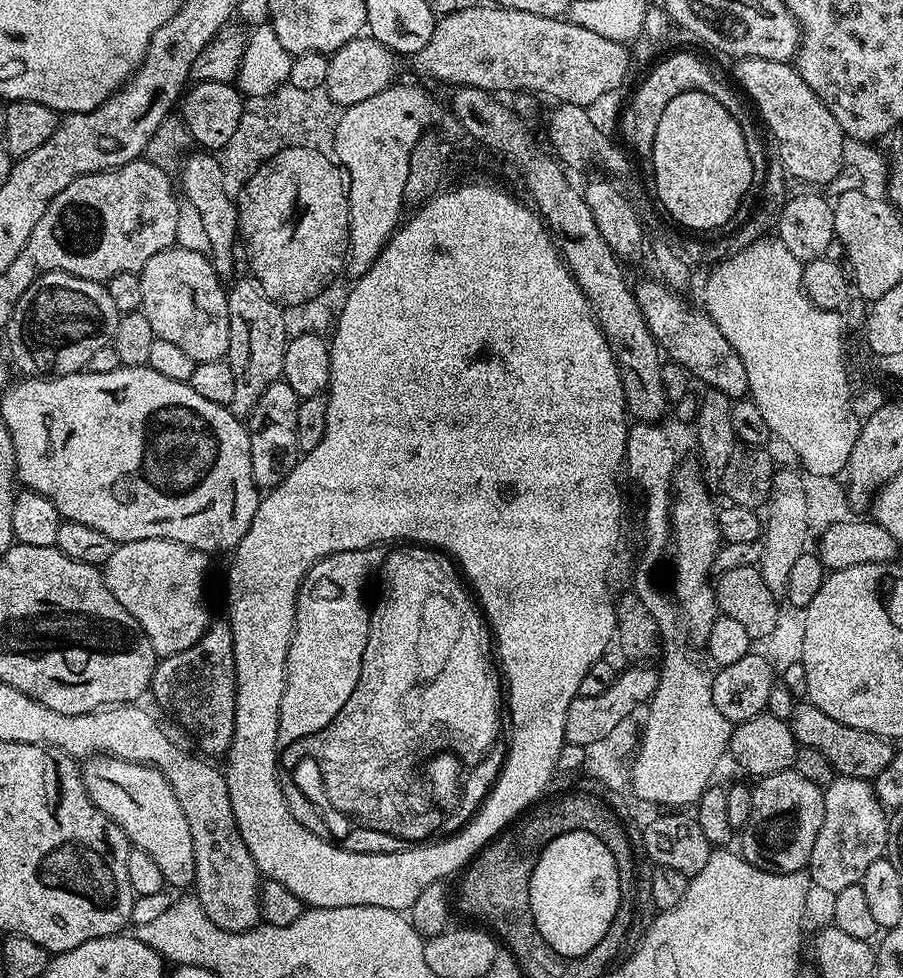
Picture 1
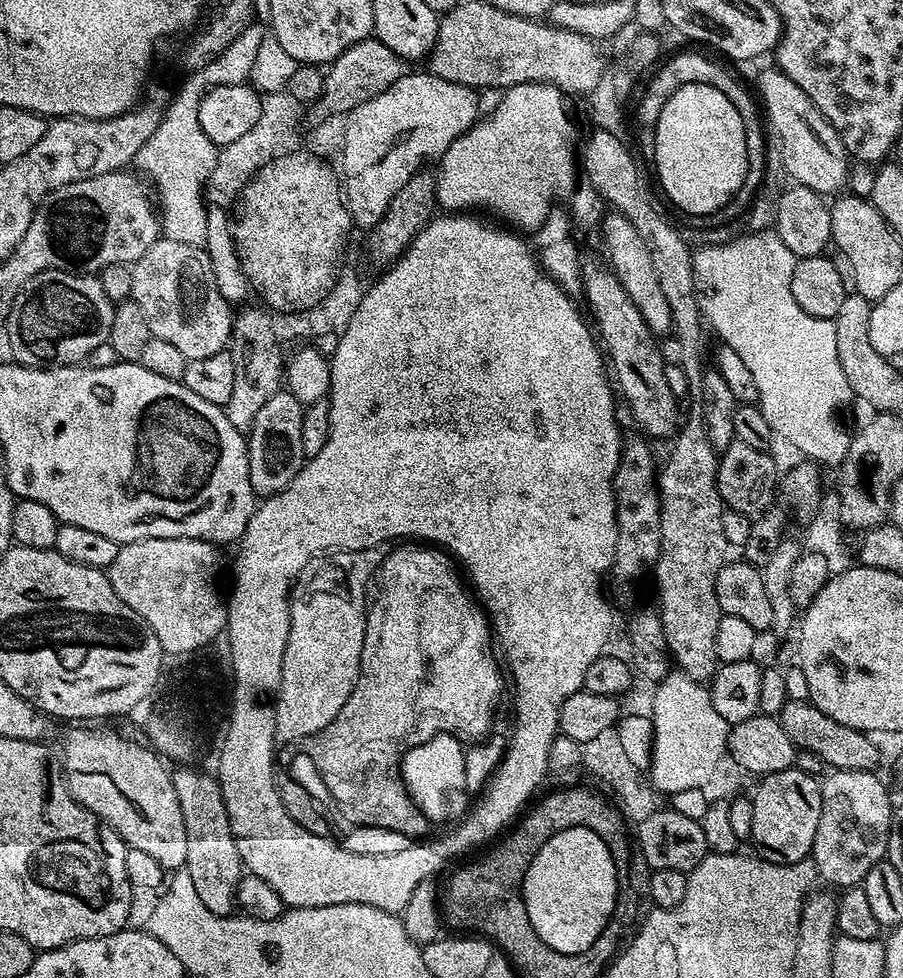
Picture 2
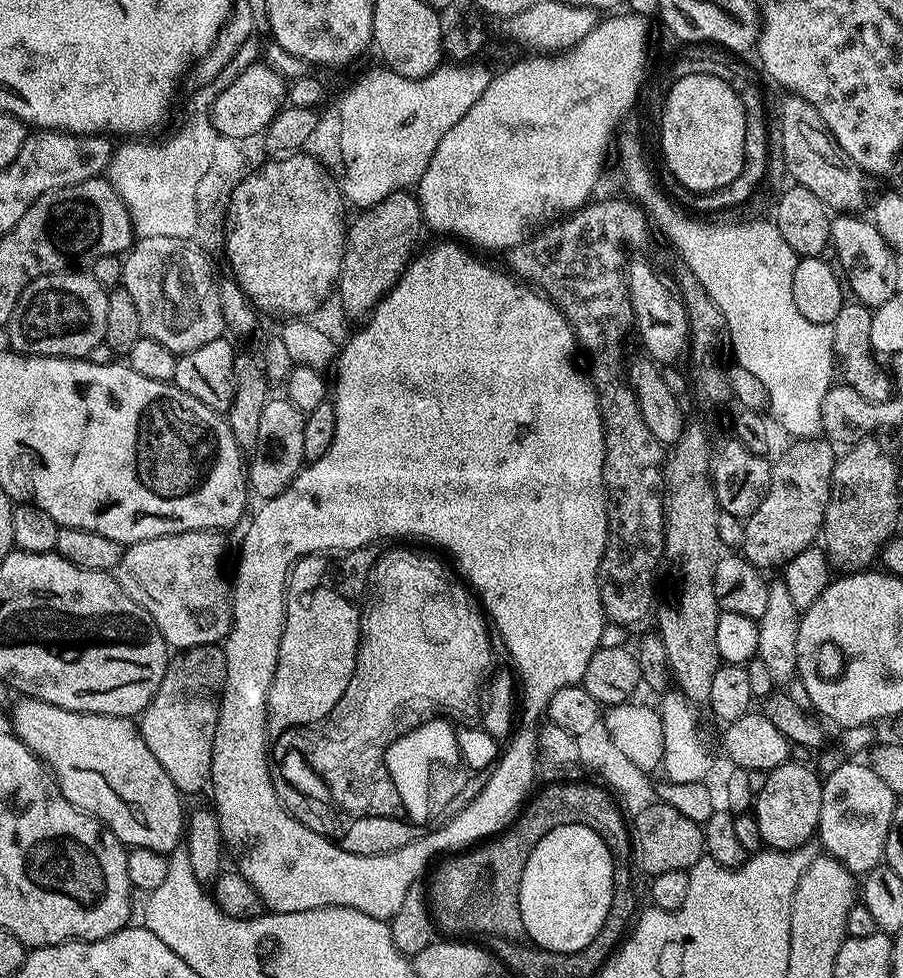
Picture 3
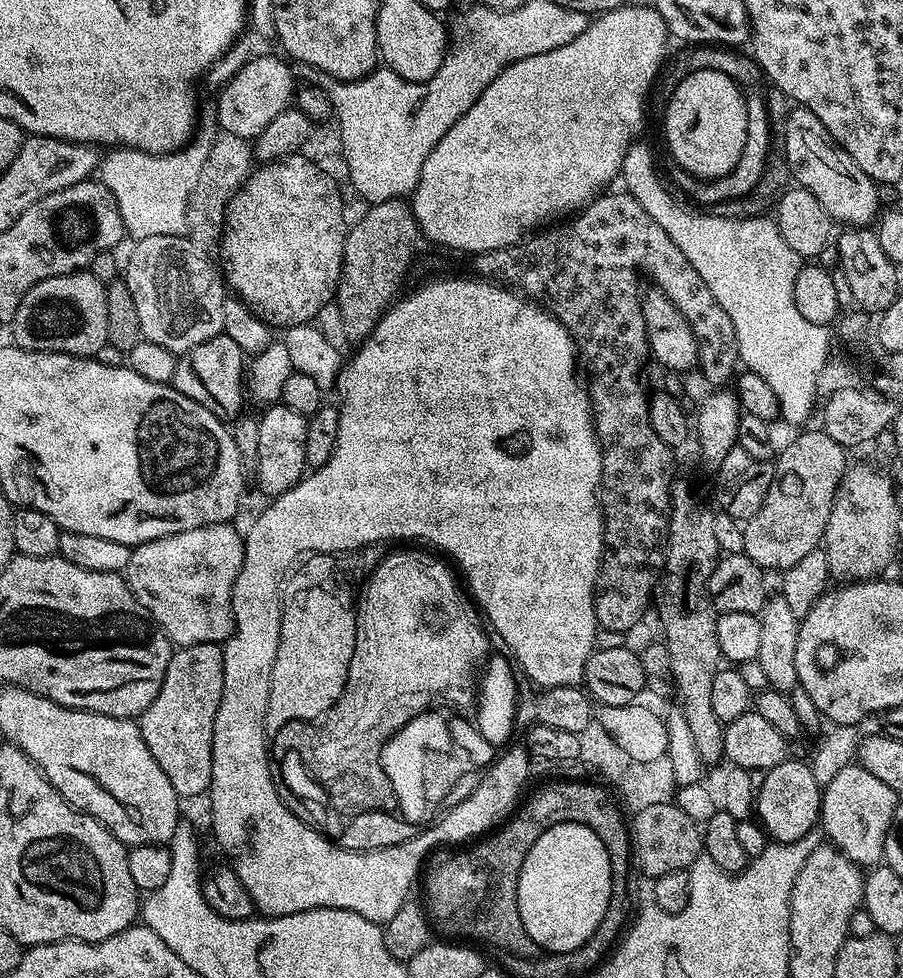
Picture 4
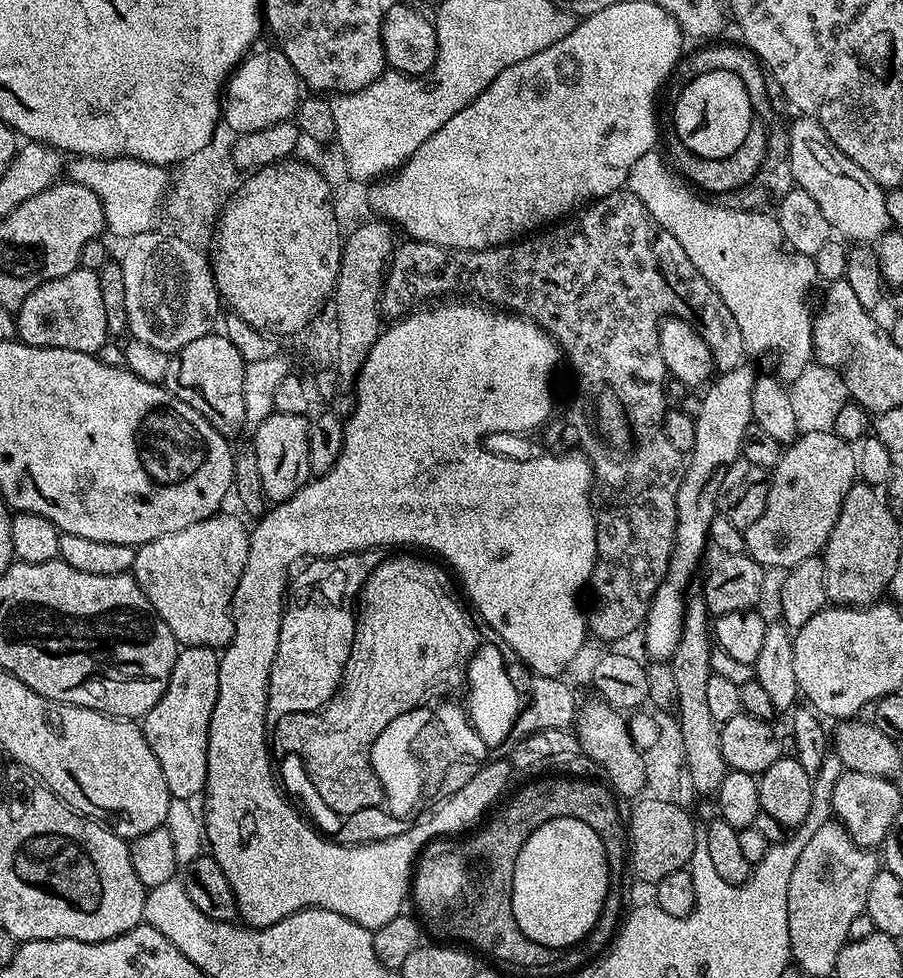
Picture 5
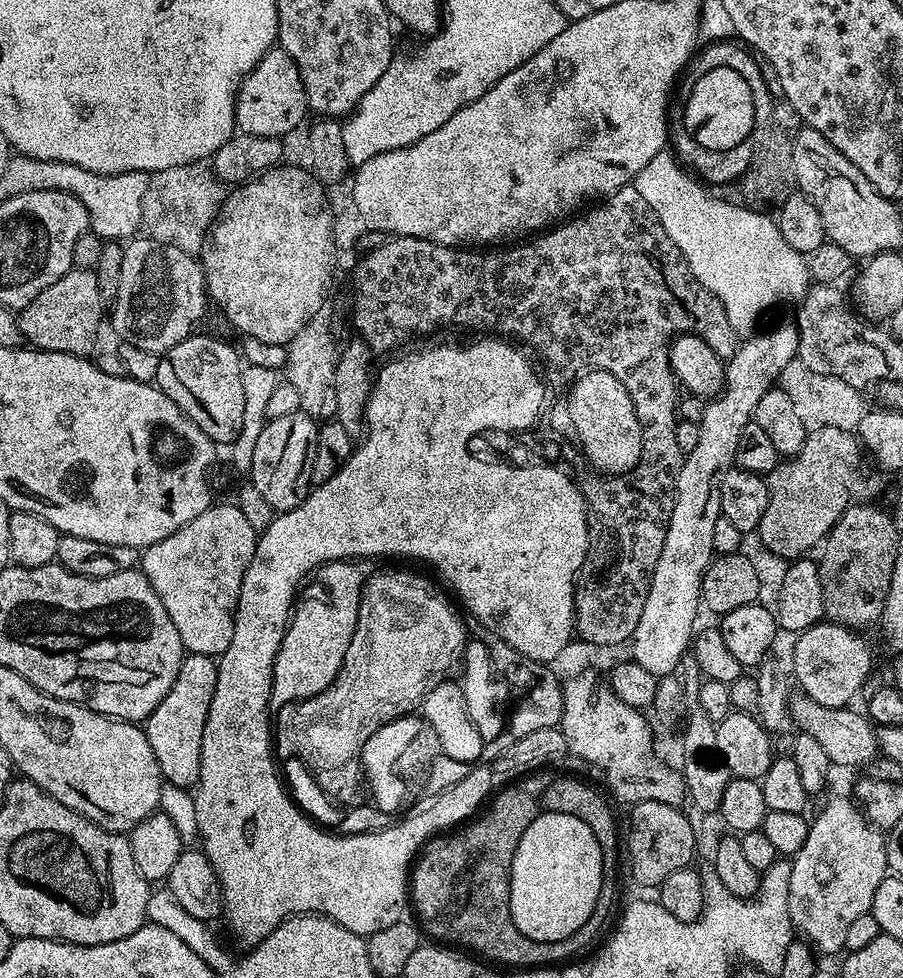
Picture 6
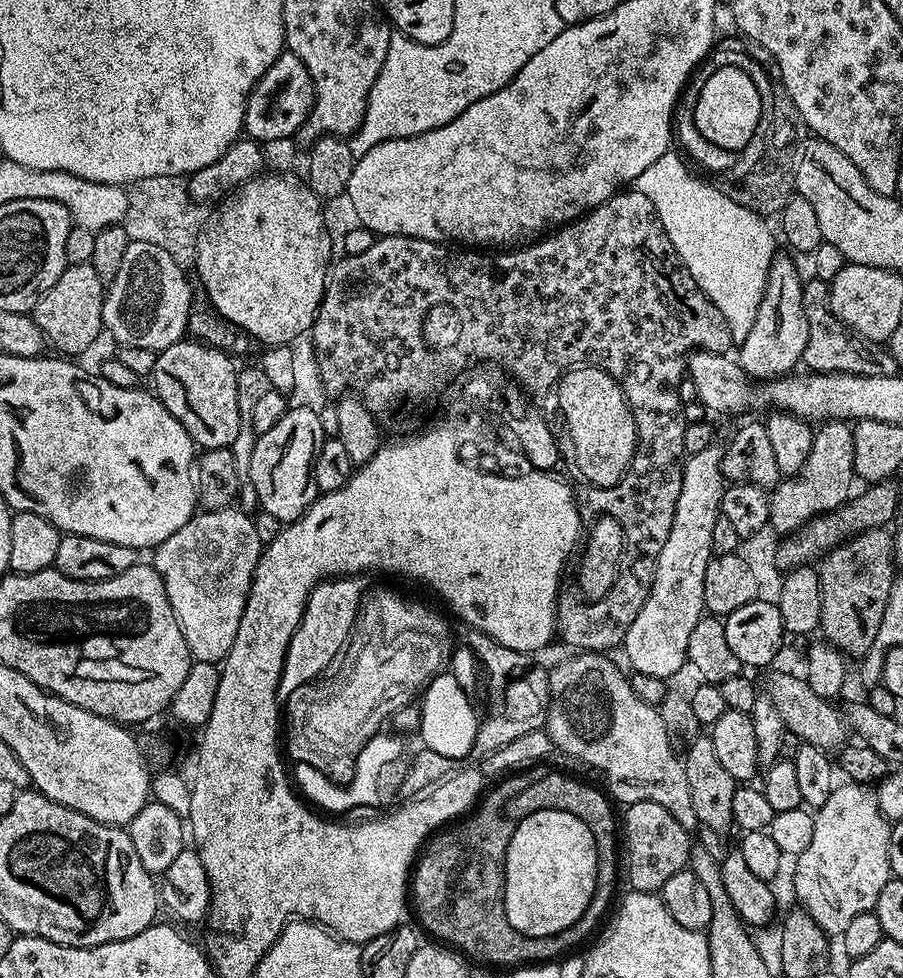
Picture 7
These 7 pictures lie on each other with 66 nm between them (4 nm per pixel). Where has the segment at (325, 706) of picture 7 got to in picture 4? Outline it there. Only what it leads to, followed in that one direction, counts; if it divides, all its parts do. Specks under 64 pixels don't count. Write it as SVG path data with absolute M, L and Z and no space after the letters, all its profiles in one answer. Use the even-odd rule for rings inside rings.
M389 551L385 555L363 585L358 600L354 658L338 702L334 702L331 710L319 720L286 722L286 726L282 726L270 740L271 755L281 758L288 751L297 753L313 781L325 792L327 803L345 812L344 816L348 818L364 811L388 810L397 803L380 761L384 744L415 716L429 711L435 700L444 699L456 708L471 709L478 691L476 667L479 669L490 656L489 633L477 605L469 599L463 587L456 588L453 569L448 569L439 555L428 552Z

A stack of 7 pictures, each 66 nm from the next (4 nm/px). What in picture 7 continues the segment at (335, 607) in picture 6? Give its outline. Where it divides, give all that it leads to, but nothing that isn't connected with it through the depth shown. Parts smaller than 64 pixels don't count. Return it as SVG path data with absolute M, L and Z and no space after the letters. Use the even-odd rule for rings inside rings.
M359 575L337 576L331 580L322 580L308 595L302 618L298 622L298 630L294 630L294 638L290 638L290 646L286 650L284 669L280 675L281 693L287 694L302 686L319 680L337 663L344 651L356 624L356 616L360 613L360 603L366 591Z

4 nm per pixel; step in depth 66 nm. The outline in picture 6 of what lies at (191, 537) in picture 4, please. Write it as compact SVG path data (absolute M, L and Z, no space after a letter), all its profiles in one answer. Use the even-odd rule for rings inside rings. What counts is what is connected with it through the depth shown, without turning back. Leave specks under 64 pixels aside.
M216 502L174 534L143 549L138 560L139 571L144 573L150 586L154 586L158 598L162 598L162 606L166 606L166 614L170 614L170 622L174 622L174 630L178 630L178 638L182 638L189 653L219 658L230 646L230 638L234 638L234 618L242 578L246 578L246 566L250 566L256 553L257 539L254 527L250 526L249 520L235 503Z

